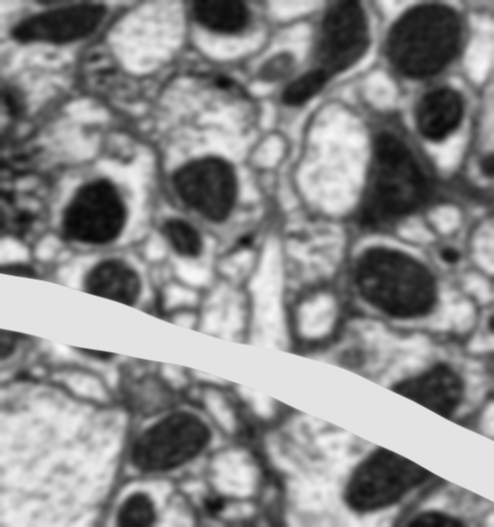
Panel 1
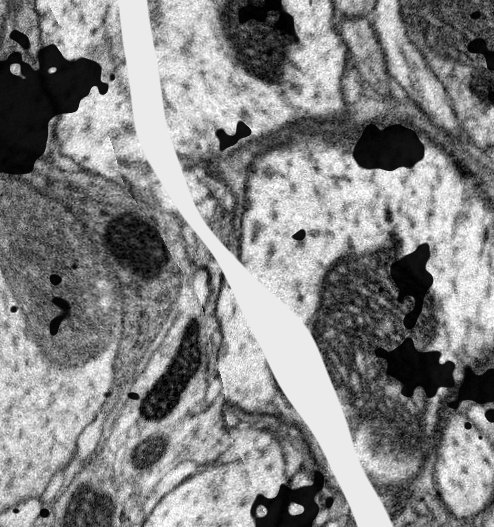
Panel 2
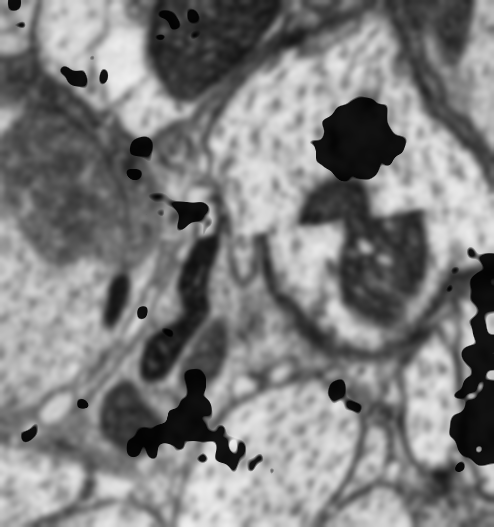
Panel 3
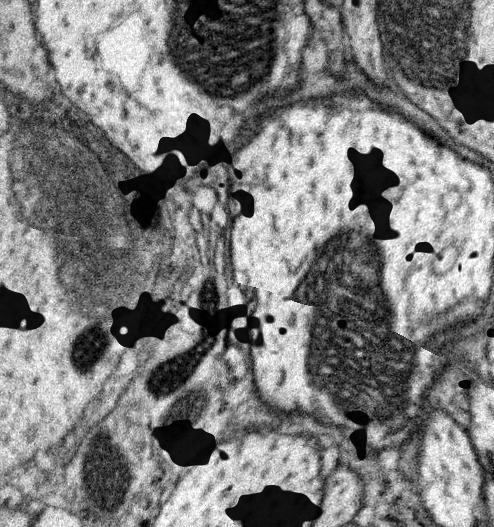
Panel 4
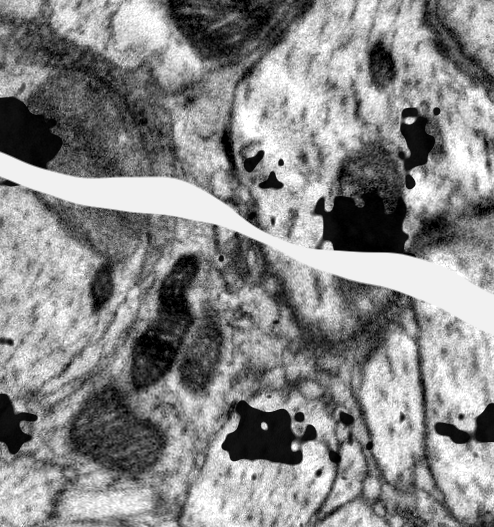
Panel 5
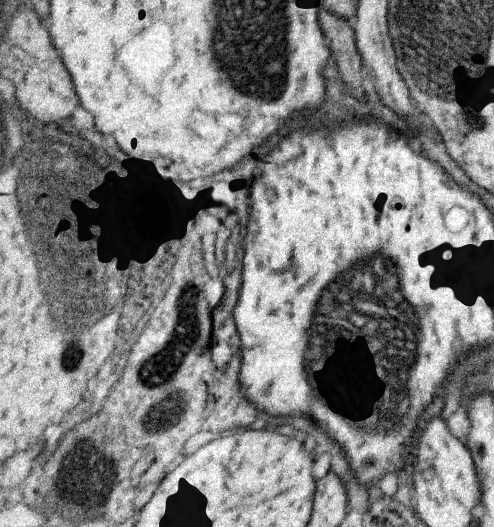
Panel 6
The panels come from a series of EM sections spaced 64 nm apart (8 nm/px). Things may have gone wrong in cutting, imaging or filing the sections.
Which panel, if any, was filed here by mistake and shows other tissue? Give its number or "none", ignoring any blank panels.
1

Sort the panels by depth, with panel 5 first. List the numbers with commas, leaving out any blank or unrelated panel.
5, 3, 4, 6, 2

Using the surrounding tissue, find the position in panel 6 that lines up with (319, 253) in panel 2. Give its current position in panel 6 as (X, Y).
(313, 282)

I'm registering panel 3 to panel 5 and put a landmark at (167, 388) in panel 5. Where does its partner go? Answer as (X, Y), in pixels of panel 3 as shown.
(173, 375)

